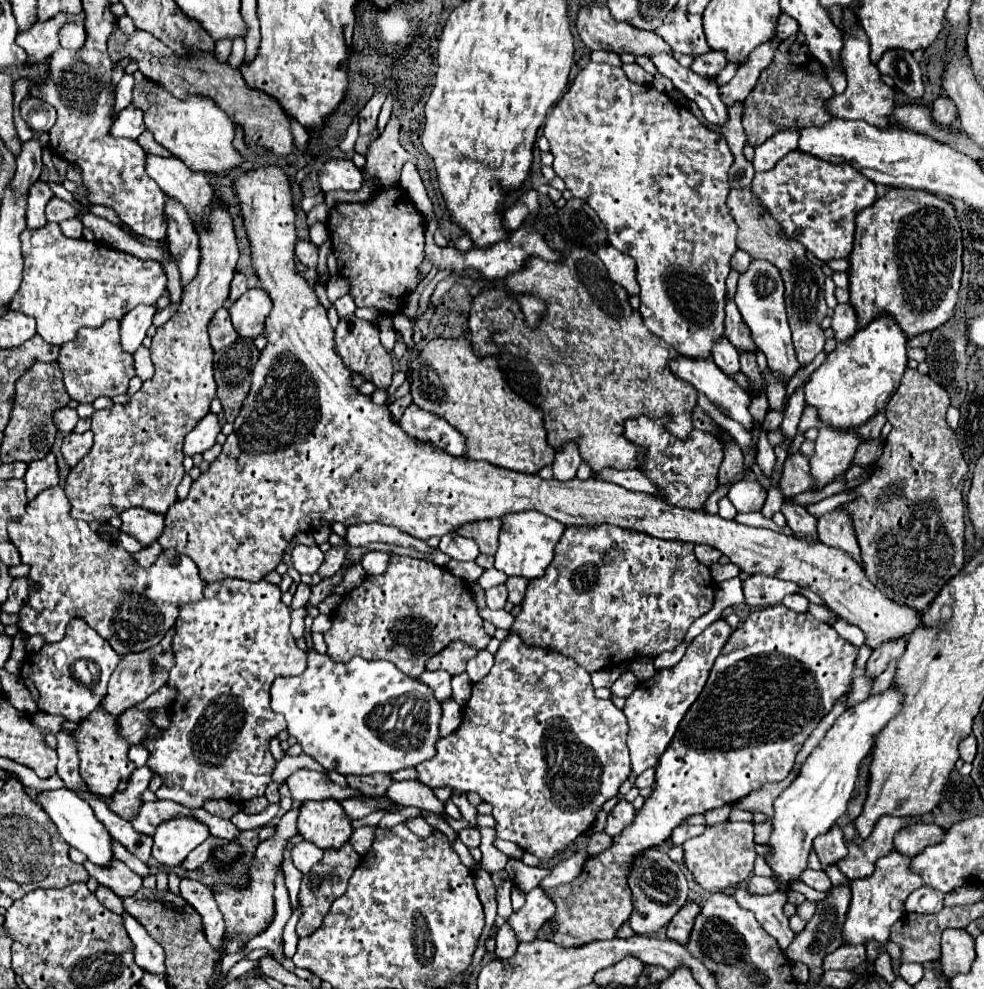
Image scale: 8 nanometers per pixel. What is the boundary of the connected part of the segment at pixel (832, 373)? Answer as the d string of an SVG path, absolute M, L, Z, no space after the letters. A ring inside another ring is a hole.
M881 315L867 327L859 329L847 343L839 343L837 349L827 355L825 363L809 375L803 385L805 405L817 409L821 423L831 429L855 429L865 425L885 407L889 397L895 393L905 367L907 335L889 315Z

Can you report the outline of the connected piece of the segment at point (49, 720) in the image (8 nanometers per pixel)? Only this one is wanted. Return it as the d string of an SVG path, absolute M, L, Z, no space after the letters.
M41 713L41 715L35 715L33 717L33 723L43 731L43 733L57 733L63 723L65 723L65 717L57 717L57 715L47 715L47 713Z

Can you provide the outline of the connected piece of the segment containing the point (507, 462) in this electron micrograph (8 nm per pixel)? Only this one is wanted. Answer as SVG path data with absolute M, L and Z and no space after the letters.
M459 337L457 341L443 341L443 339L429 341L411 363L411 377L413 377L413 385L411 385L413 403L419 409L427 409L429 413L445 417L445 421L449 421L449 425L453 425L467 439L467 449L463 455L465 459L471 461L477 459L487 463L491 461L497 467L505 467L521 473L539 473L543 467L553 465L555 451L549 447L545 439L541 409L533 407L517 393L513 393L513 389L503 379L503 373L499 371L495 357L485 357L485 359L475 357L467 337Z

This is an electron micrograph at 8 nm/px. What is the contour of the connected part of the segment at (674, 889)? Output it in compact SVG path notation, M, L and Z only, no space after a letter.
M647 849L641 857L633 861L629 887L633 891L633 913L629 917L629 925L639 935L657 933L689 901L687 899L687 893L689 893L687 869L683 869L681 863L671 861L669 855L659 849Z

